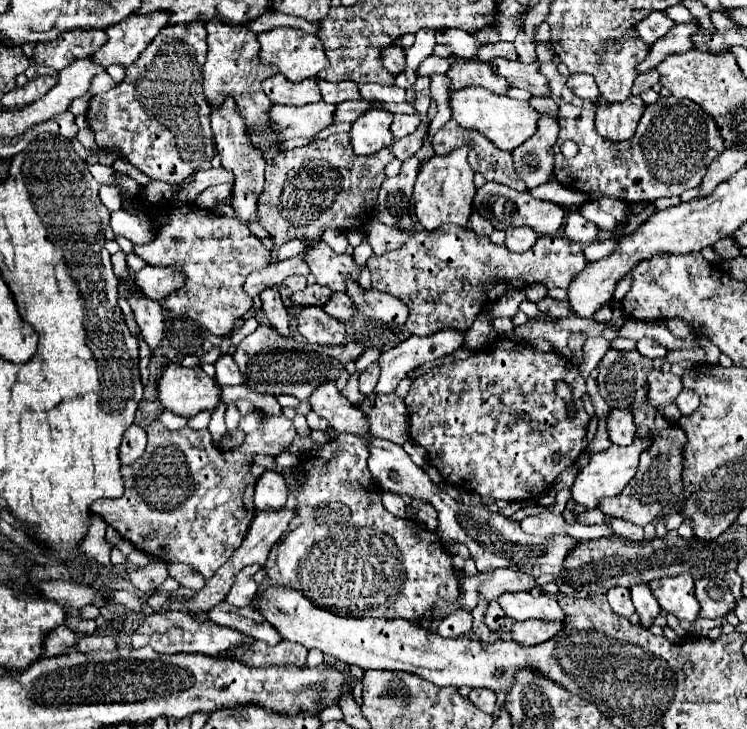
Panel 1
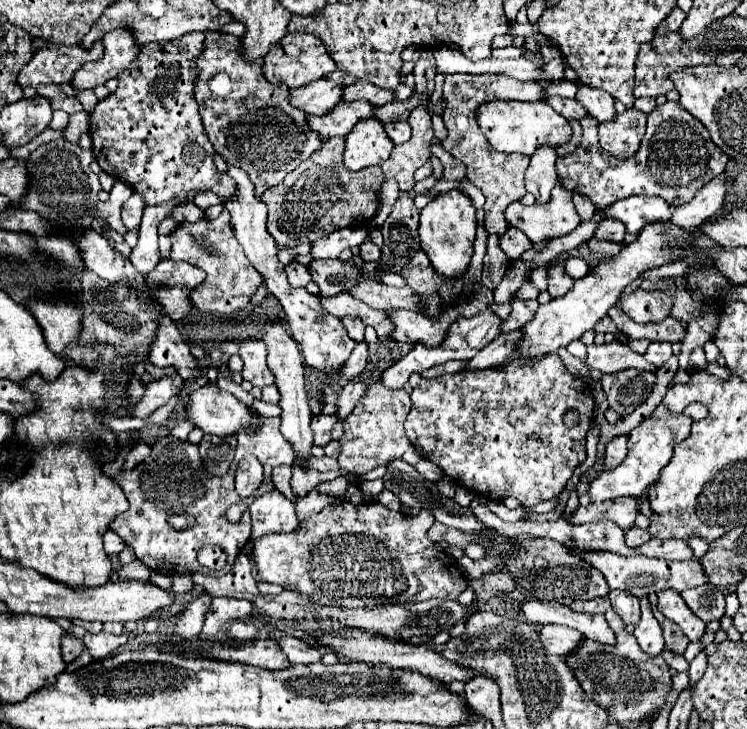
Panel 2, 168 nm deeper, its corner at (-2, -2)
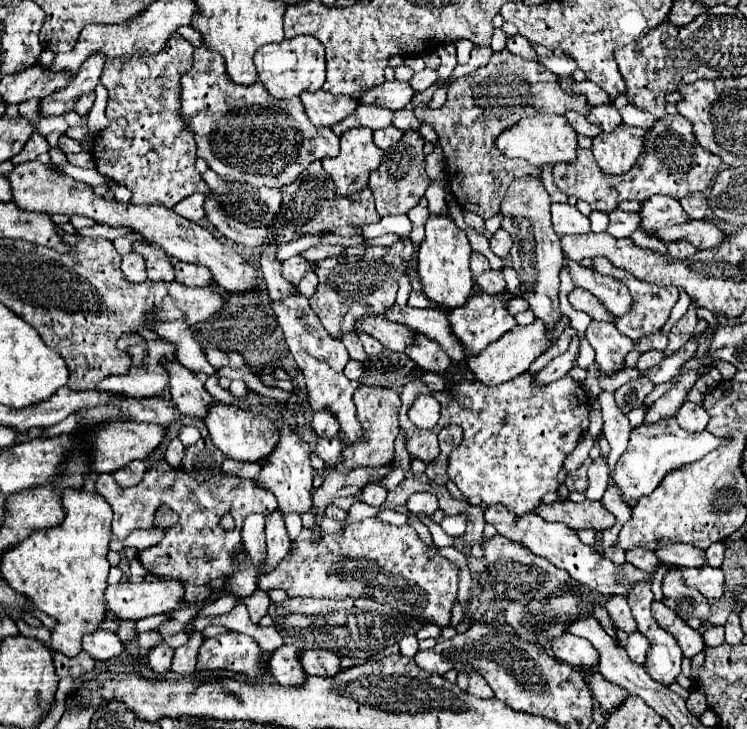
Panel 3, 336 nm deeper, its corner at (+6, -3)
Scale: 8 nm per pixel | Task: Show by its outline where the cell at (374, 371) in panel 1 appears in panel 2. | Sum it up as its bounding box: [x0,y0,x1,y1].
[336,382,366,420]

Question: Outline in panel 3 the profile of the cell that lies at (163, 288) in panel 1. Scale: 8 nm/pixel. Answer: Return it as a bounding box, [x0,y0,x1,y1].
[176,263,212,287]

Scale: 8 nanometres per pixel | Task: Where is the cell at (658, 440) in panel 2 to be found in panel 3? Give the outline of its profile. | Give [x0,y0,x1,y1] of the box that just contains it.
[612,417,726,501]

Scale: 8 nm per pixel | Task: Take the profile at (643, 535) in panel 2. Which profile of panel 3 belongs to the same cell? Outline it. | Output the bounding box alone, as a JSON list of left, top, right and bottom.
[626,549,660,573]

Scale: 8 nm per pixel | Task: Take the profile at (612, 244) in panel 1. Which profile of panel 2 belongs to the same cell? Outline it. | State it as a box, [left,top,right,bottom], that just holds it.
[564,258,588,280]

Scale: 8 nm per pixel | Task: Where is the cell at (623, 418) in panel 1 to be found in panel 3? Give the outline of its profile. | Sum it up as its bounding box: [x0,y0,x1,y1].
[586,457,610,501]

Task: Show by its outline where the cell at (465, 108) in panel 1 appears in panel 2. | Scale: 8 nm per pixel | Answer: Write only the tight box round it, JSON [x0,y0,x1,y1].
[478,102,572,154]

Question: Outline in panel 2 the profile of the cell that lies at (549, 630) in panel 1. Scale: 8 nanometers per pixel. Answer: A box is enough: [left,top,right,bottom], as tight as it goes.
[540,626,584,656]

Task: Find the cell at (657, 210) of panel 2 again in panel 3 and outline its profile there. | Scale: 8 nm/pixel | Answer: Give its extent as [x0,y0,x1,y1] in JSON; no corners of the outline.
[638,195,690,231]

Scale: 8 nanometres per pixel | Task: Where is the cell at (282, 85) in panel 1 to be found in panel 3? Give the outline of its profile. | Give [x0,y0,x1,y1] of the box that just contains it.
[300,91,356,127]

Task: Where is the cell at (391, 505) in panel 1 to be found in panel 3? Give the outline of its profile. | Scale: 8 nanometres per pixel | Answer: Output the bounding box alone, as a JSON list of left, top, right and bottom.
[362,483,388,507]

